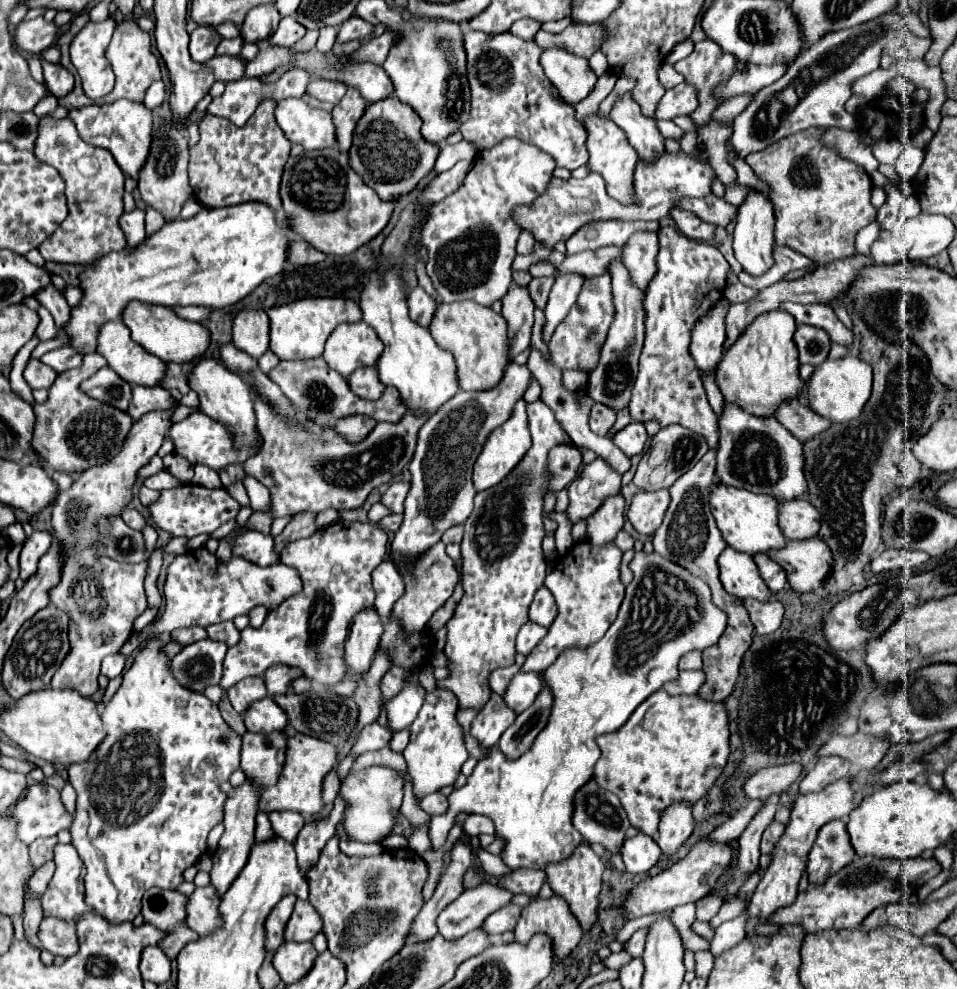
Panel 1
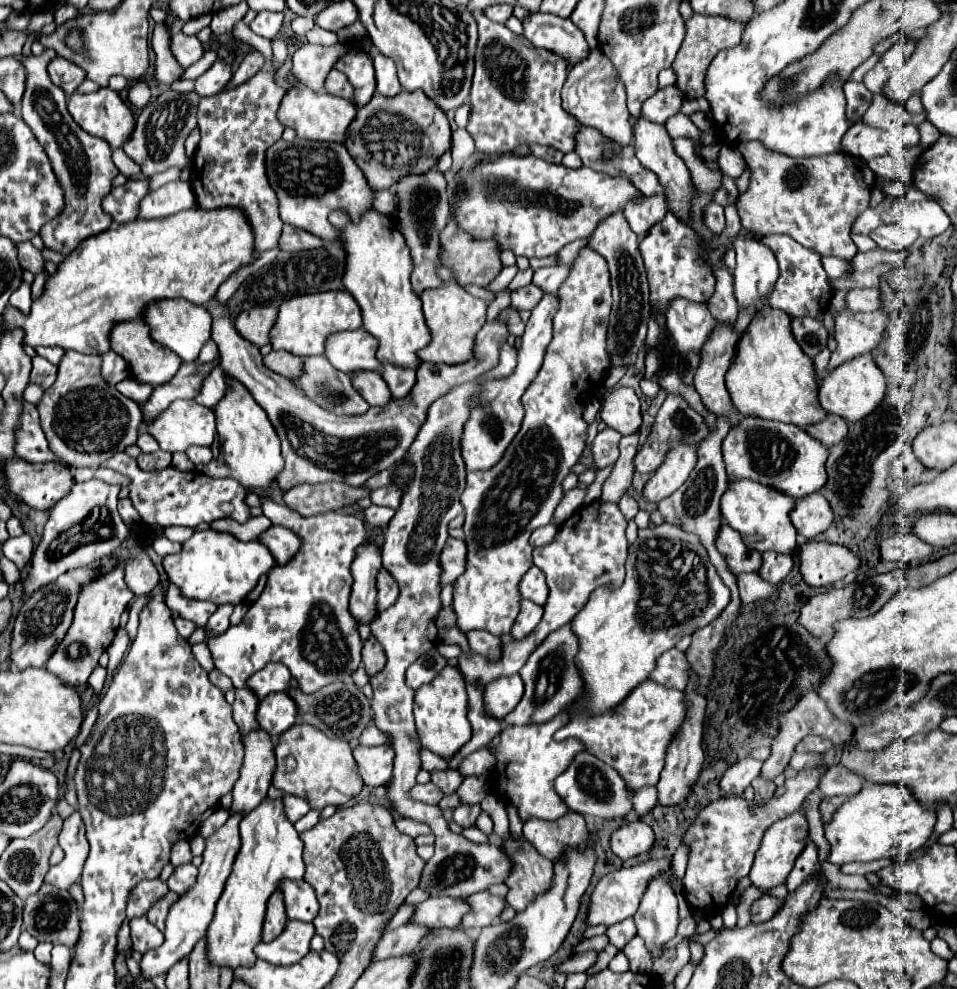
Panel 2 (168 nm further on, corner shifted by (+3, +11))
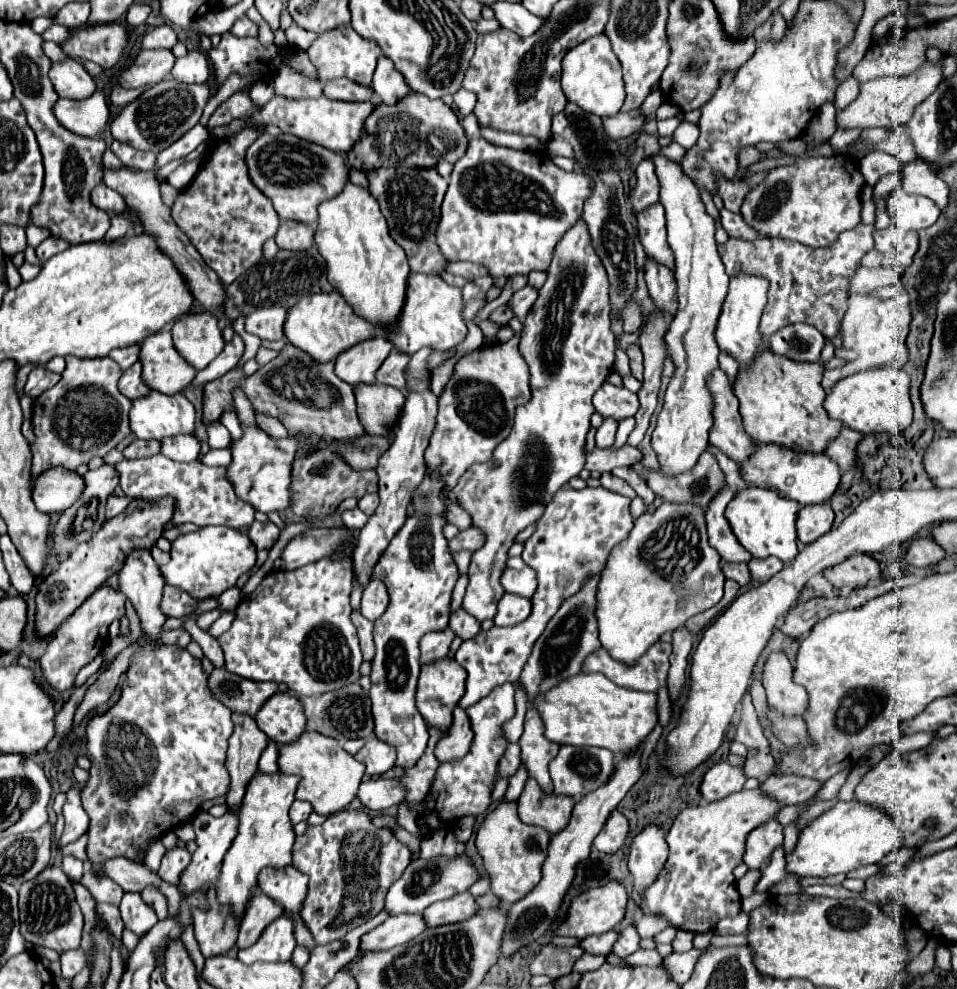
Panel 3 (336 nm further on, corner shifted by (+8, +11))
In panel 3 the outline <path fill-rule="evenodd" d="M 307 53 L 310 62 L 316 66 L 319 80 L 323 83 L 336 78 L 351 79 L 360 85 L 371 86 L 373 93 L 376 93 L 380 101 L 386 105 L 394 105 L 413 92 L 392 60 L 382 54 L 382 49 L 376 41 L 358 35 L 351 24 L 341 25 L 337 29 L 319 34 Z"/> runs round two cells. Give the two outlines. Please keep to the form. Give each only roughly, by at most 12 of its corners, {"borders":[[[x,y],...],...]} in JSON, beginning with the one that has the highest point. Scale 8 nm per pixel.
{"borders":[[[349,24],[319,34],[310,62],[321,82],[371,86],[382,49]],[[384,54],[377,61],[371,89],[386,105],[413,92]]]}

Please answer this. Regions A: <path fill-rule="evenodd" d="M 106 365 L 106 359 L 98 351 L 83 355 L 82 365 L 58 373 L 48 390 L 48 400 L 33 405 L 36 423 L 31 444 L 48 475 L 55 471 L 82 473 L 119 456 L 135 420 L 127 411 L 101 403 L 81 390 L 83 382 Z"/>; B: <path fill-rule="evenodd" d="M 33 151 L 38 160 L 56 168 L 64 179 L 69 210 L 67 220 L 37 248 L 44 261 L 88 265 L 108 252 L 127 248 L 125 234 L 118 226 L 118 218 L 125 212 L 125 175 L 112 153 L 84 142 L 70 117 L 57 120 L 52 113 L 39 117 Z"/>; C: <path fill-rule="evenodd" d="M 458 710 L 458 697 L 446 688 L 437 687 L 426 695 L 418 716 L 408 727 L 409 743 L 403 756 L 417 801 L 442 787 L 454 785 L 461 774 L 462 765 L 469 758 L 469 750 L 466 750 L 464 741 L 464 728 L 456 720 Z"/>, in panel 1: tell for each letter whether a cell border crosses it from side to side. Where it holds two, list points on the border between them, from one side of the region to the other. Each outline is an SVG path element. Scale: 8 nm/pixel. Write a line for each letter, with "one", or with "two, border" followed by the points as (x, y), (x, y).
A: one
B: one
C: one

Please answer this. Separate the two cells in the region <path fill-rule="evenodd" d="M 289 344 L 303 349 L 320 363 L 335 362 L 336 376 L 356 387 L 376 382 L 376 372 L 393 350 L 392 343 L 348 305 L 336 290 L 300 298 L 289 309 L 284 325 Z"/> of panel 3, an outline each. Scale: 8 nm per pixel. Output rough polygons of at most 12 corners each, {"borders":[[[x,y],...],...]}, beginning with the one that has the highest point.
{"borders":[[[338,291],[289,309],[289,344],[329,363],[379,332]],[[380,332],[335,357],[340,380],[356,387],[376,382],[393,350]]]}

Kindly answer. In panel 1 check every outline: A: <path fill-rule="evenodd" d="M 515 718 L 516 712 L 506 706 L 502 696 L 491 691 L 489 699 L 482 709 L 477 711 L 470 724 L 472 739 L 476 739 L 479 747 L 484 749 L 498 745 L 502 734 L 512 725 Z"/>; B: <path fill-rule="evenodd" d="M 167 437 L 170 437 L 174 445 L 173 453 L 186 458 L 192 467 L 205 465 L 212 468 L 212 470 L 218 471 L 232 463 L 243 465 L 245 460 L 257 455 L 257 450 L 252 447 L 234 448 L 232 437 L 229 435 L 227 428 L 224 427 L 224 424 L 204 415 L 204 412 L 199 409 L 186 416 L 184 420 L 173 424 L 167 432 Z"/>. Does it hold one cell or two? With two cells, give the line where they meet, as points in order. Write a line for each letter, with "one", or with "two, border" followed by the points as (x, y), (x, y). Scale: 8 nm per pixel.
A: one
B: one

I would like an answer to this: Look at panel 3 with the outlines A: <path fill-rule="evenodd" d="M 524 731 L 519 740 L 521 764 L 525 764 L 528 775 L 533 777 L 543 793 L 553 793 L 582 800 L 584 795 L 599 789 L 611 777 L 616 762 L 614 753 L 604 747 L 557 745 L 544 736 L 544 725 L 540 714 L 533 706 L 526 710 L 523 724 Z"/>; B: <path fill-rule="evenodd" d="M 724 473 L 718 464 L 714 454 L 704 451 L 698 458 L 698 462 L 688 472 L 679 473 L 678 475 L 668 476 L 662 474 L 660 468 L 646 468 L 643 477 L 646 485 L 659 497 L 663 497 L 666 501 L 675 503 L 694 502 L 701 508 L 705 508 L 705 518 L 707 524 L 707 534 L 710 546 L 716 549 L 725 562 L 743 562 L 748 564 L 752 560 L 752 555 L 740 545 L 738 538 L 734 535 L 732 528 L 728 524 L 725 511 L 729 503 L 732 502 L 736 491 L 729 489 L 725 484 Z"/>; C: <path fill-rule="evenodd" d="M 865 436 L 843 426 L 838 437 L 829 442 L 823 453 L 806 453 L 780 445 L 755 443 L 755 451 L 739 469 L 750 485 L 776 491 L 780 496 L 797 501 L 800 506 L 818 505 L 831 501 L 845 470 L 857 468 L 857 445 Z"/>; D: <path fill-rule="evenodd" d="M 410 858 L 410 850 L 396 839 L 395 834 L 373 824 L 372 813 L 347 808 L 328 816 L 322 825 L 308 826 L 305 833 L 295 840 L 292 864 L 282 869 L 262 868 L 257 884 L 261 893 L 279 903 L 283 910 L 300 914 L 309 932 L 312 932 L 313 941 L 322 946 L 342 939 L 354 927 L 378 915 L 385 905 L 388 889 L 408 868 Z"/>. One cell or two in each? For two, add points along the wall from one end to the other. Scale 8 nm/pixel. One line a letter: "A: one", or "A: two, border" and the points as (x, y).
A: two, border (560, 745), (557, 753), (548, 764), (553, 791)
B: two, border (725, 484), (709, 501), (706, 508)
C: two, border (823, 452), (834, 462), (842, 472)
D: two, border (290, 864), (293, 864), (308, 877), (307, 890), (299, 908), (299, 913)

